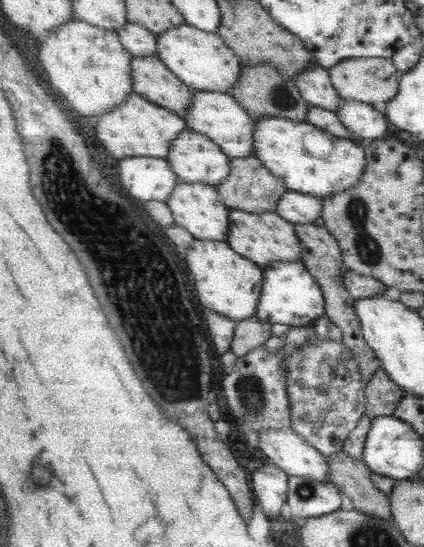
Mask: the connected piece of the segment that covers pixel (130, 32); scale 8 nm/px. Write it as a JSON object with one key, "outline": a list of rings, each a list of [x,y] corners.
{"outline":[[[128,22],[117,32],[126,50],[134,57],[158,55],[159,35],[154,34],[144,25]]]}

